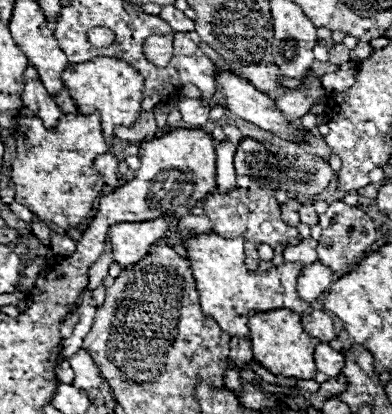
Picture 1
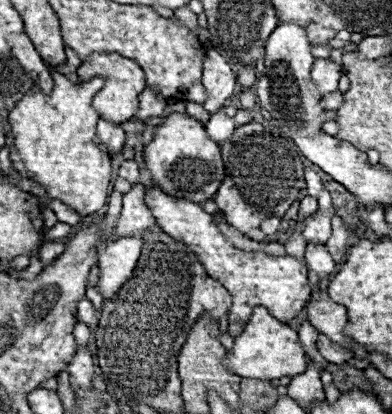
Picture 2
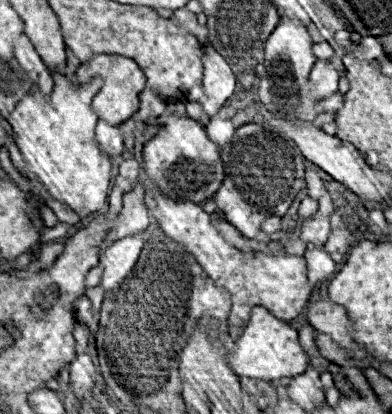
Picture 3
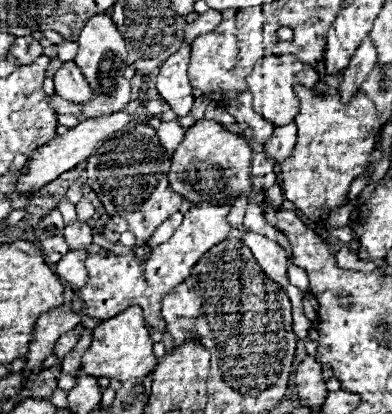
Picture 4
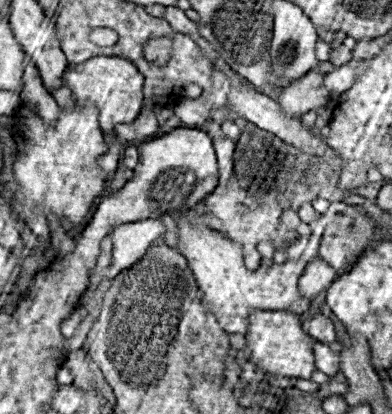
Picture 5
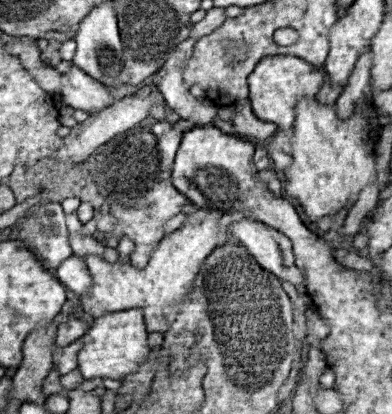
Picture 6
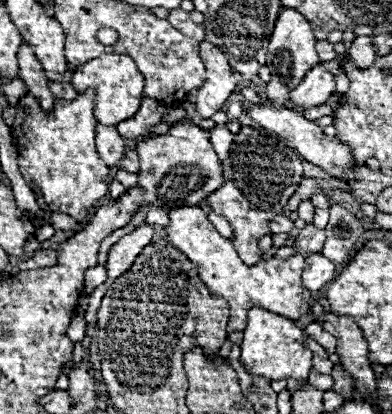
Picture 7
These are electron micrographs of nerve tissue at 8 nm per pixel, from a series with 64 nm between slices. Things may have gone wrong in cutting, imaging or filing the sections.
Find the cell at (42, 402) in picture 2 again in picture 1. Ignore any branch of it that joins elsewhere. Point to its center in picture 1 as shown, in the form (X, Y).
(74, 404)

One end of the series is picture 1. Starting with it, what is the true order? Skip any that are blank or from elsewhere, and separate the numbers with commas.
1, 5, 6, 7, 4, 3, 2

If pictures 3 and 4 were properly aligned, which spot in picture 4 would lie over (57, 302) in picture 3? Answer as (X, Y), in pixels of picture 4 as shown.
(334, 302)

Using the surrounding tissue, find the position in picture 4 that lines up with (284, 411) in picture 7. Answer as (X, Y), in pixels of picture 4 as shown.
(107, 411)

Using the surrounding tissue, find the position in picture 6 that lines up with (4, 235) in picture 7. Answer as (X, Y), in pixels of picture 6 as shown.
(387, 235)

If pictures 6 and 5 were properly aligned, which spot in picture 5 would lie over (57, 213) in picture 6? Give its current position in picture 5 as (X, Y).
(334, 213)

